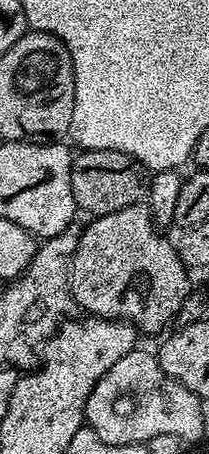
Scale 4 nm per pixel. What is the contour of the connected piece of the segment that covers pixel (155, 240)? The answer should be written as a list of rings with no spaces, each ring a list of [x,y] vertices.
[[[139,203],[132,207],[124,207],[124,211],[112,211],[103,217],[94,217],[91,220],[91,225],[85,226],[80,237],[80,243],[74,252],[74,258],[70,261],[70,294],[74,297],[74,304],[79,310],[85,311],[91,317],[104,317],[107,321],[125,321],[134,326],[135,330],[146,333],[158,333],[166,324],[173,322],[177,312],[181,309],[181,304],[187,299],[192,292],[190,286],[191,274],[188,272],[188,267],[182,261],[182,256],[178,254],[175,242],[169,241],[165,237],[163,230],[154,224],[154,216],[150,213],[149,204]]]

